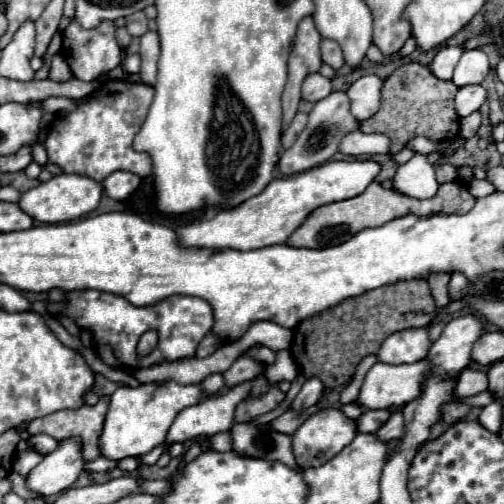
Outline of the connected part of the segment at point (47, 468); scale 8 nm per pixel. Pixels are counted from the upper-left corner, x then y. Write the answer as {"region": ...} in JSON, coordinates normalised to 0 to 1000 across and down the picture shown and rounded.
{"region":[[[155,869],[123,873],[119,885],[95,901],[52,944],[52,964],[71,984],[95,988],[139,968],[163,937],[163,901]]]}

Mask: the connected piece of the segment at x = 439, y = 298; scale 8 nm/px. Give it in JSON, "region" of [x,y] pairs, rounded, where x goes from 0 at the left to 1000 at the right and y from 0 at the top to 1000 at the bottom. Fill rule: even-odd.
{"region":[[[861,540],[861,544],[853,544],[845,552],[849,567],[853,567],[853,579],[857,579],[857,591],[861,591],[861,599],[865,599],[865,607],[873,615],[893,603],[893,587],[889,587],[893,548],[897,548],[893,540]]]}

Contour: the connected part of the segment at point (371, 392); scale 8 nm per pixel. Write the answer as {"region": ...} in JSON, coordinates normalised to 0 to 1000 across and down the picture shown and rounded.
{"region":[[[845,714],[794,726],[746,718],[722,750],[706,802],[726,813],[802,806],[833,782],[849,734],[853,726]]]}

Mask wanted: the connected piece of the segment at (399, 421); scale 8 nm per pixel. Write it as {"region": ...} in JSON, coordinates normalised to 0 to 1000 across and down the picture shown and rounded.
{"region":[[[782,817],[774,825],[774,833],[750,849],[746,865],[758,873],[758,877],[778,877],[778,873],[794,873],[802,865],[802,829],[798,829],[798,817]]]}

